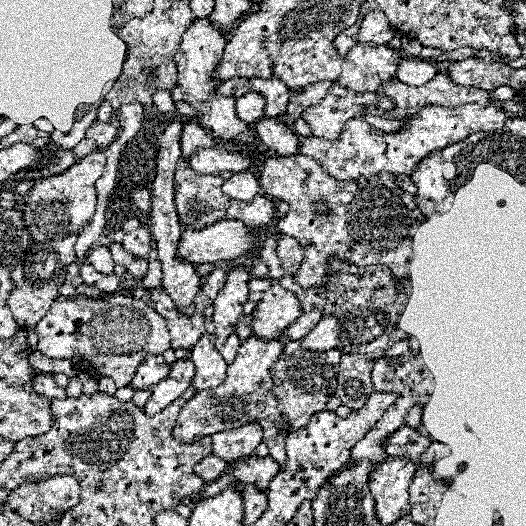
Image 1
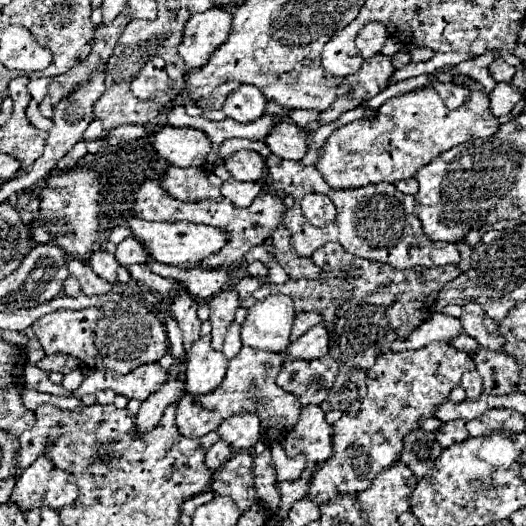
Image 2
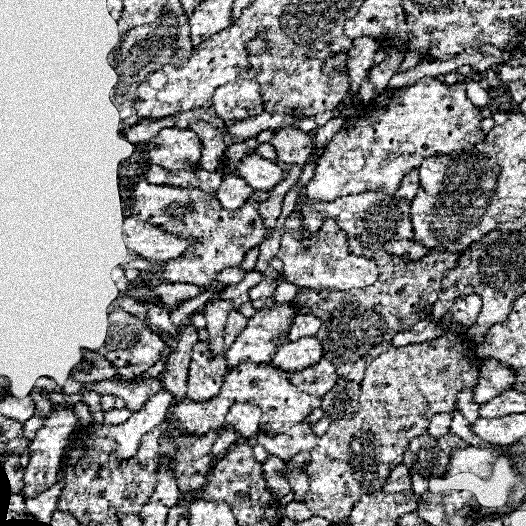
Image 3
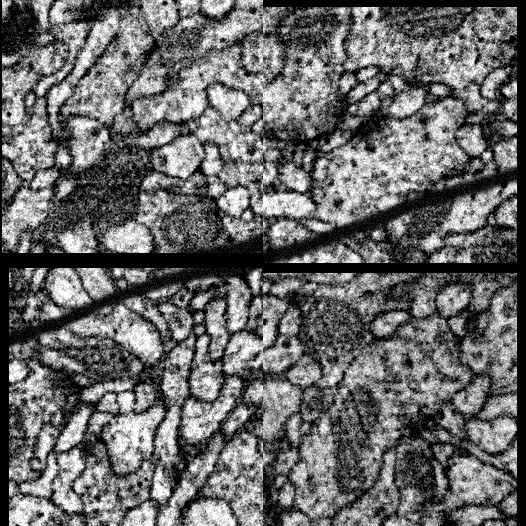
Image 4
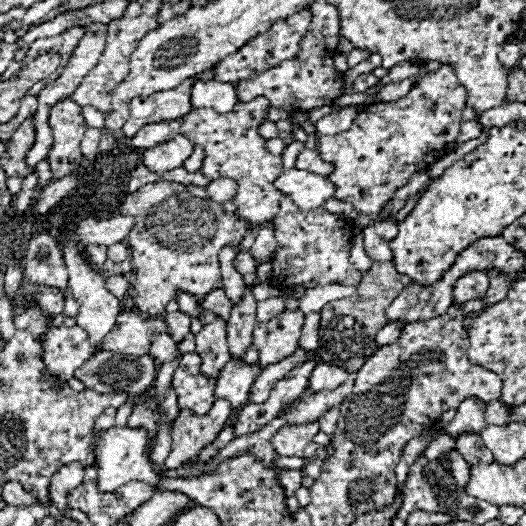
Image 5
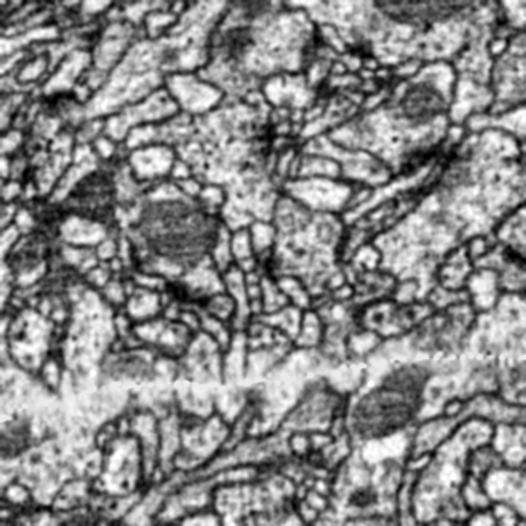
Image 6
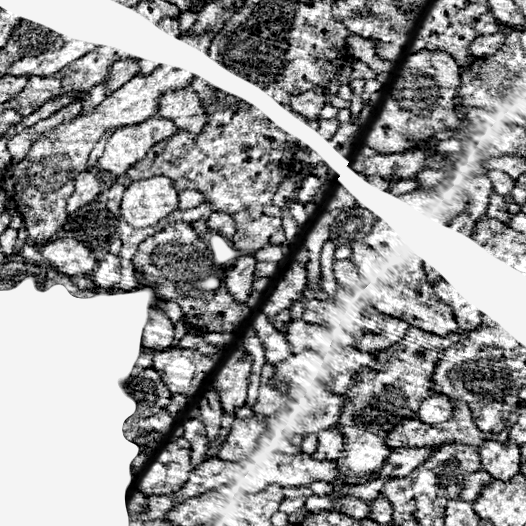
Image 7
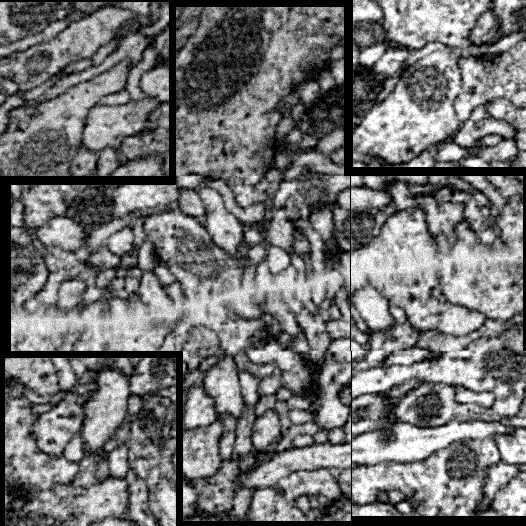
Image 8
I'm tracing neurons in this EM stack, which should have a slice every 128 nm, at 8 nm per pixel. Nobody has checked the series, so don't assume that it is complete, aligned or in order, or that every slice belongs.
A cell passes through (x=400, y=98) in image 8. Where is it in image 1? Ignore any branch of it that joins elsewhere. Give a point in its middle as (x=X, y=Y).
(x=361, y=151)

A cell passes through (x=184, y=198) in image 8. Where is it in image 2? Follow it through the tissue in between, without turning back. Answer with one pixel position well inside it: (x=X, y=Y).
(x=233, y=339)

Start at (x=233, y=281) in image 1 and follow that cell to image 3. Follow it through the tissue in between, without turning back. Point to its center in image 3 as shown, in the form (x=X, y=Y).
(x=216, y=311)

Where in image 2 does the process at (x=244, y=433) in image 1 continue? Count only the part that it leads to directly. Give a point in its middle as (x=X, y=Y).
(x=243, y=432)

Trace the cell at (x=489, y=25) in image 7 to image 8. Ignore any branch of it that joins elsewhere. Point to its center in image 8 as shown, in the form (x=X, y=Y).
(x=487, y=30)

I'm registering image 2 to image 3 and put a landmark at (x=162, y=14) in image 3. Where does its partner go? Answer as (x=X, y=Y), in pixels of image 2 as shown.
(x=162, y=14)

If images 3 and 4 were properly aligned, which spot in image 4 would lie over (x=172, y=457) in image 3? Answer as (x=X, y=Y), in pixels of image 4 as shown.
(x=176, y=451)

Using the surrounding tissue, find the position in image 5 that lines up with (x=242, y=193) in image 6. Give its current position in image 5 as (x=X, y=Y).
(x=249, y=192)

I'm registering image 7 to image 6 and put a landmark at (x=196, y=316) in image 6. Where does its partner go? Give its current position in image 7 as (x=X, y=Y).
(x=206, y=345)

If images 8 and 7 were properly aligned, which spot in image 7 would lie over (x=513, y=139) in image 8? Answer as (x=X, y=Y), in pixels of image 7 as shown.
(x=516, y=128)

